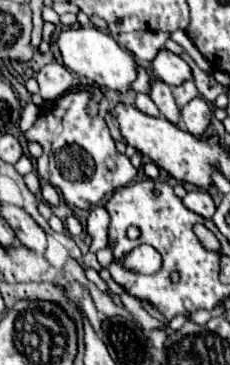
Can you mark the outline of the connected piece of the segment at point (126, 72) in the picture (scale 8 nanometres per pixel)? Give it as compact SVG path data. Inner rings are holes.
M64 27L58 31L56 45L60 49L64 65L74 71L76 75L86 77L98 87L108 87L116 91L128 91L130 83L136 79L136 61L134 57L126 51L120 49L120 45L104 31L98 31L96 27Z

